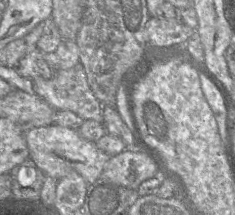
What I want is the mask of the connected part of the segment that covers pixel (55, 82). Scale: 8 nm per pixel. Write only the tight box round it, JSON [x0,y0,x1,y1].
[32,65,104,123]

